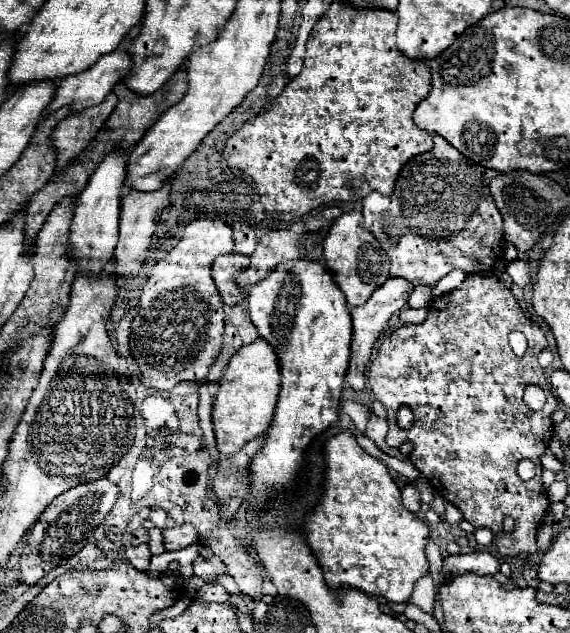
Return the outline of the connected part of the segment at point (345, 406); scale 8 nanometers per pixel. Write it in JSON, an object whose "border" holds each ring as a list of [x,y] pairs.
{"border":[[[341,402],[341,410],[351,416],[353,424],[355,424],[355,428],[357,428],[359,432],[365,432],[367,418],[371,416],[371,410],[369,410],[367,406],[357,404],[357,402]]]}

